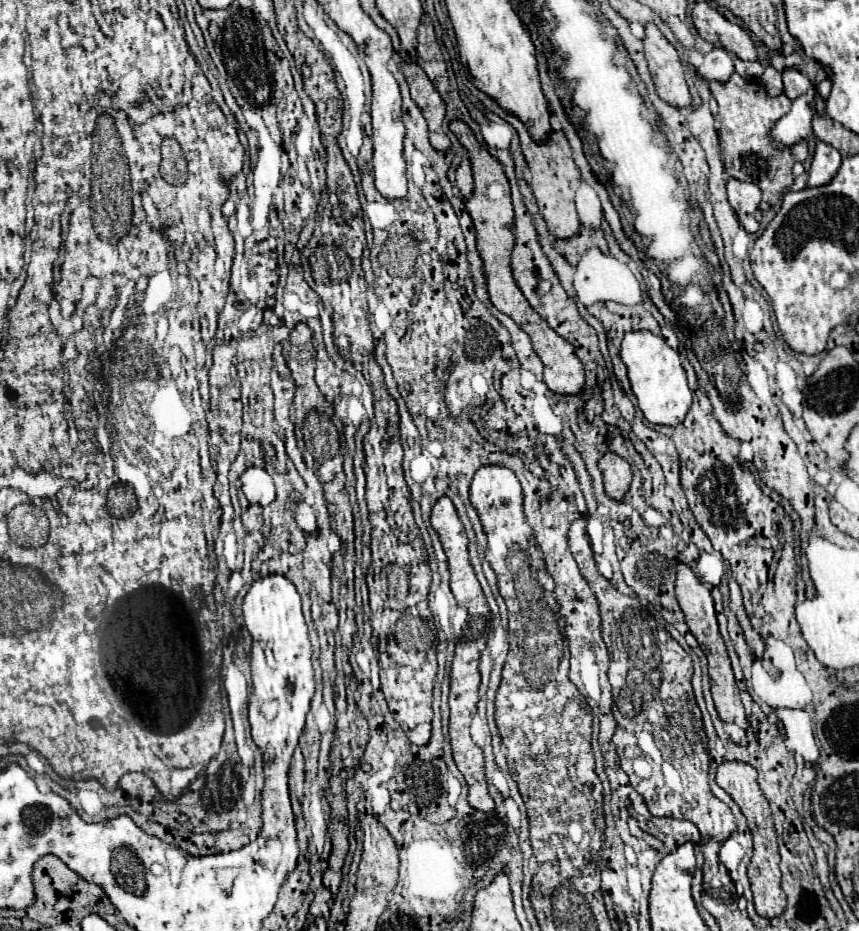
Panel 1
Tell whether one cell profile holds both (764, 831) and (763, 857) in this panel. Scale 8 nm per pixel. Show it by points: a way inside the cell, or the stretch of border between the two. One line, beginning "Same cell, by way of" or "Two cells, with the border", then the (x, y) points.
Same cell, by way of (770, 852)

